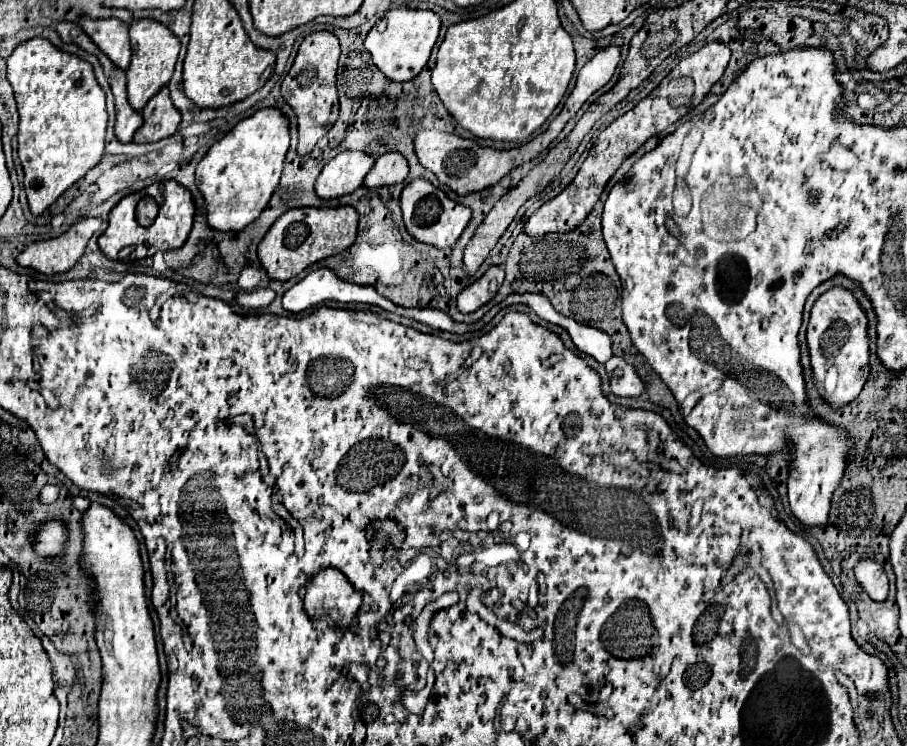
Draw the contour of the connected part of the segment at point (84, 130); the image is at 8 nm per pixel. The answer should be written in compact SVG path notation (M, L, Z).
M30 39L20 43L8 57L8 81L12 83L14 97L20 113L18 127L18 157L24 169L24 189L28 205L34 215L40 215L52 205L70 185L84 177L104 155L106 137L106 97L94 77L94 69L88 61L60 51L46 39Z

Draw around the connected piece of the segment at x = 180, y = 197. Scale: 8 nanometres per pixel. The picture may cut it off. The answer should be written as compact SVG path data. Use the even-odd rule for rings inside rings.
M170 179L170 181L160 181L160 183L154 183L152 187L146 187L142 191L136 191L136 193L130 193L126 197L122 197L118 201L118 205L110 211L110 223L108 223L108 229L98 237L98 245L102 249L102 253L110 259L116 259L118 257L118 251L124 249L124 247L130 247L130 245L136 245L140 247L140 257L150 257L154 255L156 251L170 251L170 249L178 249L186 243L188 235L190 235L190 229L192 229L192 221L194 221L194 213L196 213L196 207L194 207L194 197L192 193L182 187L178 181ZM144 195L152 195L160 207L160 213L154 221L154 225L150 227L142 227L138 221L136 221L136 203L144 197Z

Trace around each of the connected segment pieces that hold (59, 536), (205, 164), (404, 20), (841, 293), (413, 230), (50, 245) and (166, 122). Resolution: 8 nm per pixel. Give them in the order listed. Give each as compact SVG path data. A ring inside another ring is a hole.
M52 519L36 533L36 553L44 557L56 557L62 553L64 541L66 541L66 529L62 527L62 521Z
M278 107L258 109L216 141L196 167L196 185L206 199L208 225L220 231L240 231L266 209L278 187L290 147L290 123Z
M408 7L390 9L386 13L386 29L380 33L376 27L370 29L364 39L364 47L372 55L374 65L392 81L410 81L414 79L428 63L430 51L440 33L440 17L434 11L418 11Z
M838 285L822 293L812 307L806 337L810 347L814 379L820 395L832 407L842 407L856 399L870 377L870 337L868 317L854 293Z
M414 179L402 189L400 207L402 207L402 213L404 213L406 231L416 241L426 243L426 245L434 245L438 249L454 247L454 243L460 239L462 231L466 229L466 225L470 221L470 209L466 205L452 201L442 189L434 187L426 179Z
M80 219L70 229L48 241L34 241L16 255L16 263L32 267L44 275L64 273L72 269L84 255L88 239L98 231L102 219Z
M166 85L160 89L160 93L156 93L146 103L146 107L142 109L142 117L144 117L144 123L134 133L134 139L132 139L134 143L160 141L176 133L180 125L180 111L172 105Z

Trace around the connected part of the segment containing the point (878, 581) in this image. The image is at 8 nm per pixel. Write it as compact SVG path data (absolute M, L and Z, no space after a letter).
M862 559L858 565L854 565L854 575L856 581L862 585L862 589L874 599L874 601L884 601L888 595L888 575L882 567L882 563L874 559Z

